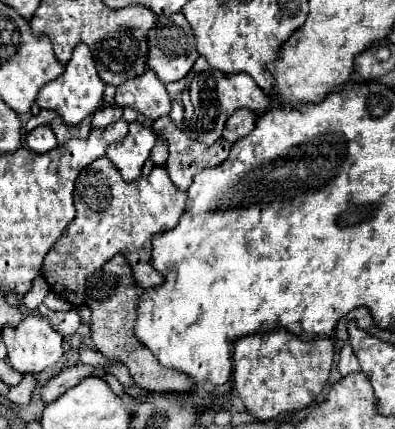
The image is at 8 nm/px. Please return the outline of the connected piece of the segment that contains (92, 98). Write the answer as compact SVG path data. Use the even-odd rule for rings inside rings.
M77 45L71 61L65 67L65 73L61 77L57 77L55 81L47 83L39 91L37 105L45 107L45 109L55 109L67 125L77 125L85 117L91 117L103 105L103 91L105 91L105 83L101 81L97 69L95 69L91 51L87 49L87 45Z

